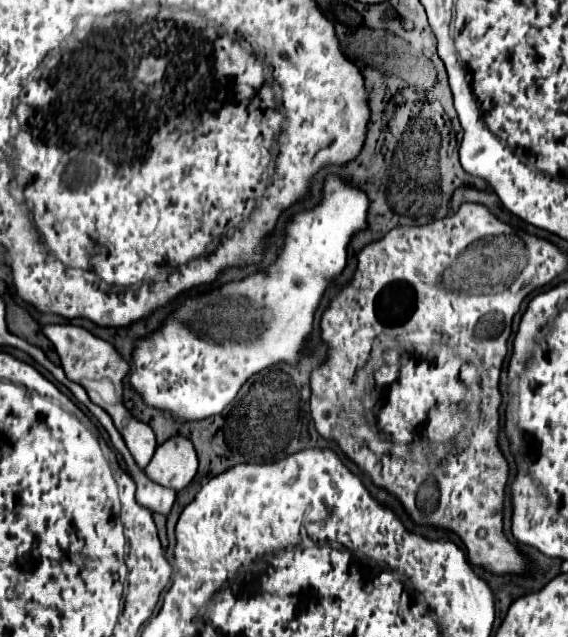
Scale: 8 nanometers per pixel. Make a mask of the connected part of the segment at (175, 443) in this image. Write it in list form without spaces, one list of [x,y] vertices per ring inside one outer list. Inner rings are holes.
[[[181,434],[171,436],[165,444],[157,446],[145,472],[161,486],[183,490],[197,474],[197,454],[191,440]]]

